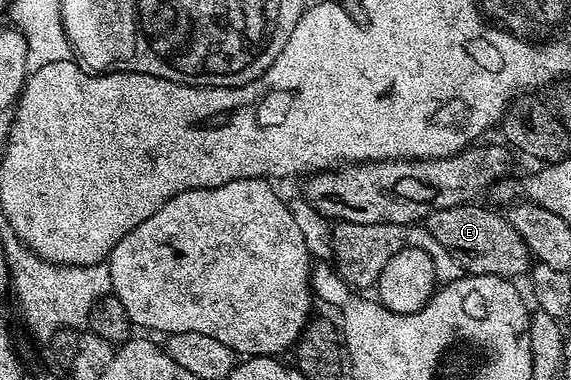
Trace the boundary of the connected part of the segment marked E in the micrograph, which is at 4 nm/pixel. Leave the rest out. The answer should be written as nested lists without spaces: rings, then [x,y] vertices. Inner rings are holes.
[[[469,203],[458,207],[446,207],[442,211],[434,211],[426,219],[426,228],[454,259],[469,274],[485,273],[495,277],[517,279],[529,272],[534,264],[532,252],[526,247],[522,235],[514,231],[503,212],[495,213],[492,209],[480,205],[484,203]]]

